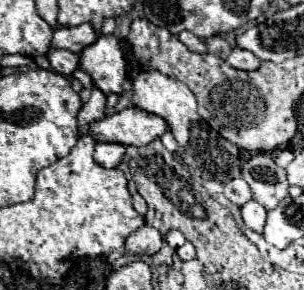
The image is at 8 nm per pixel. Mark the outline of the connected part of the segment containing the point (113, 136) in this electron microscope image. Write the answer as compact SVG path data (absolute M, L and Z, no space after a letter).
M129 107L119 113L113 113L91 125L89 133L97 141L121 143L121 145L147 145L159 139L165 131L169 131L169 123L153 113L147 113L139 107Z

